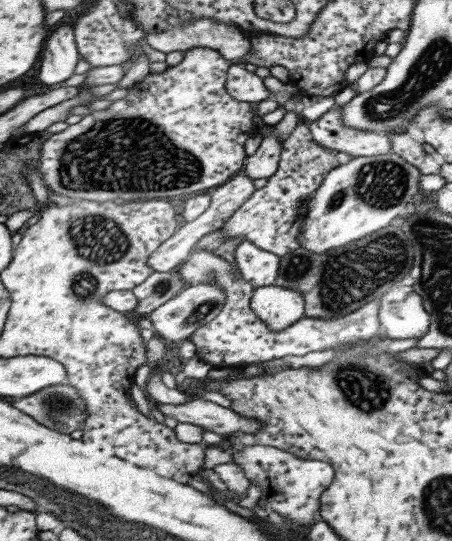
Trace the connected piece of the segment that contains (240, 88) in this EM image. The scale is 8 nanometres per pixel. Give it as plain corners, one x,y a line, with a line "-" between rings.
231,64
226,72
225,91
234,101
247,104
268,100
270,92
262,79
246,71
241,64

